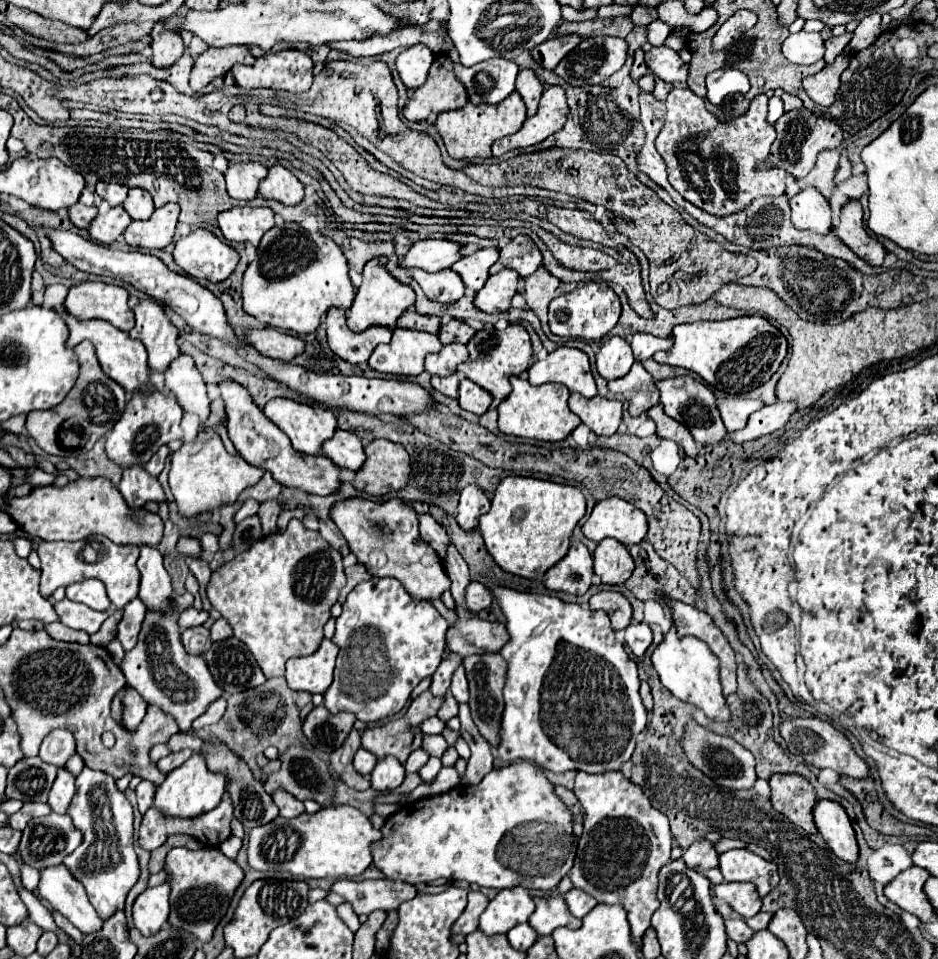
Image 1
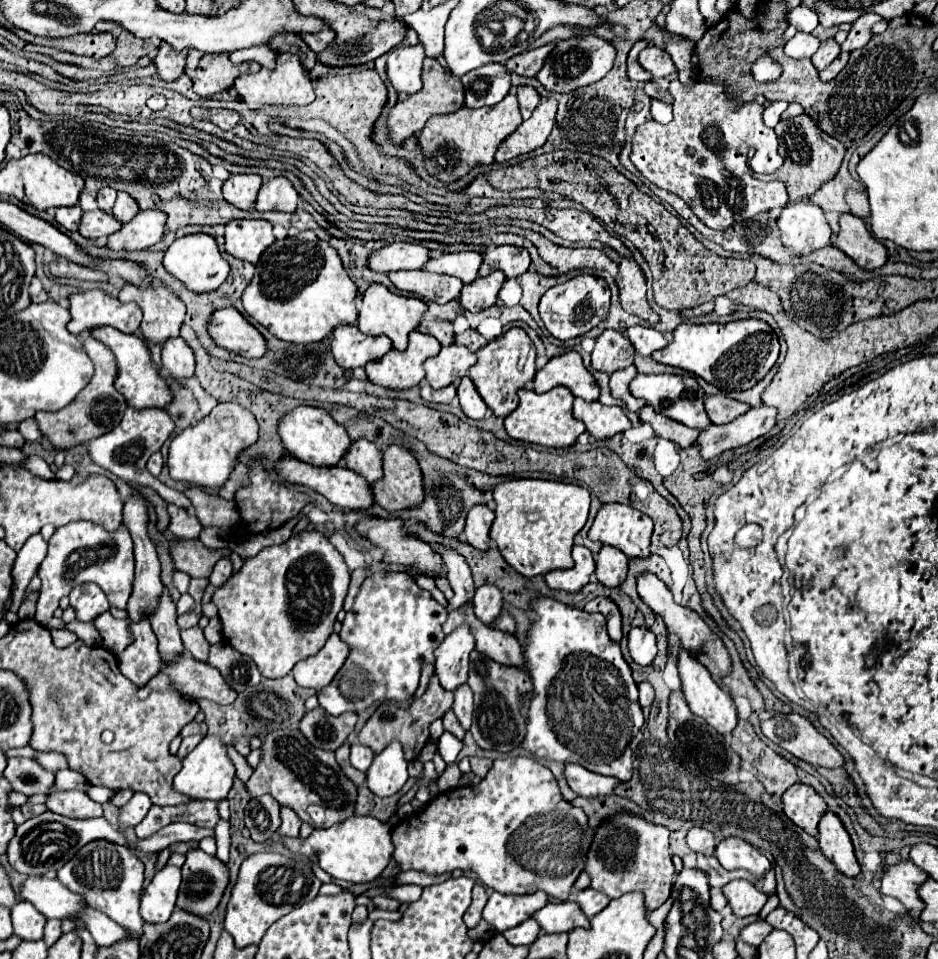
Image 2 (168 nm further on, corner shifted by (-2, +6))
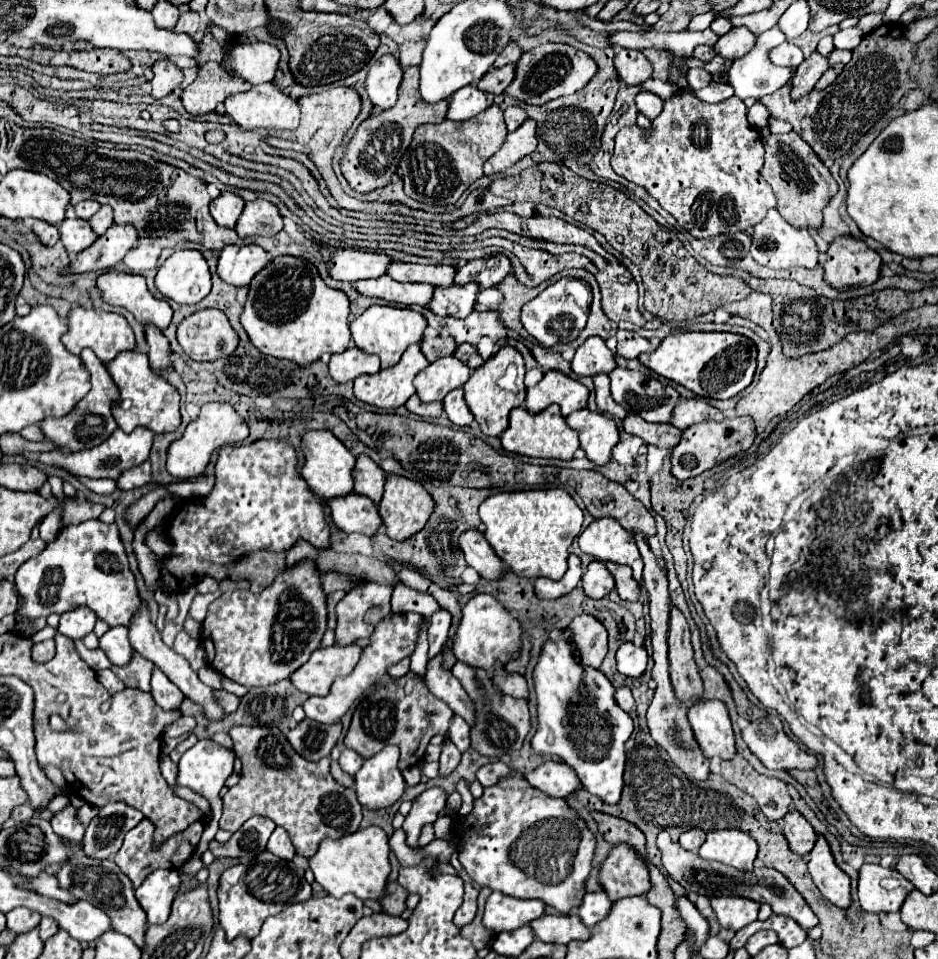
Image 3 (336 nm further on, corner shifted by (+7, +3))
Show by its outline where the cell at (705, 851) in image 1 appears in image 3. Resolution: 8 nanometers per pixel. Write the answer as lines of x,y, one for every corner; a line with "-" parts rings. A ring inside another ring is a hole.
688,829
688,831
684,831
682,835
680,835
680,839
678,839
678,843
684,847
684,849
688,849
688,851
698,851
698,847
704,843
704,839
706,839
706,833
702,831
702,829

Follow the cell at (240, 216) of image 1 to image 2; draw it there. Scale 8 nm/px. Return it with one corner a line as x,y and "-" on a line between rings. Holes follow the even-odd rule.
233,220
225,224
225,250
251,264
257,264
261,252
273,242
273,228
267,220

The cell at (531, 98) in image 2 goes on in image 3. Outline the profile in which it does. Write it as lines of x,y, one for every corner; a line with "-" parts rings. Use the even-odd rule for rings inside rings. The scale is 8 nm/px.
508,107
504,111
504,121
506,121
508,131
516,131
526,121
526,113
520,107

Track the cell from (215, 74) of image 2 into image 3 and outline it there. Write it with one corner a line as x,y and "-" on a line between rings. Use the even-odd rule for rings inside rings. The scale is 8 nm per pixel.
208,61
204,67
198,69
198,77
190,83
182,93
184,109
198,117
214,111
228,95
244,93
252,85
240,77
230,77
222,65

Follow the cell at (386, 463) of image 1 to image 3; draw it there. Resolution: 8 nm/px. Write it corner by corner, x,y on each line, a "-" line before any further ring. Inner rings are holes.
388,475
378,511
384,521
386,535
396,541
404,541
426,525
434,511
434,499
420,483

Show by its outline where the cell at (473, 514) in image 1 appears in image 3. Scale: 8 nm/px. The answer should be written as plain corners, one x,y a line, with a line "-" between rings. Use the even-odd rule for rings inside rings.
466,531
460,537
460,547
466,555
466,563
478,571
484,579
500,579
500,575
506,571
504,563
498,559
498,555
492,551
490,543
480,531
-
496,573
496,575
492,575

